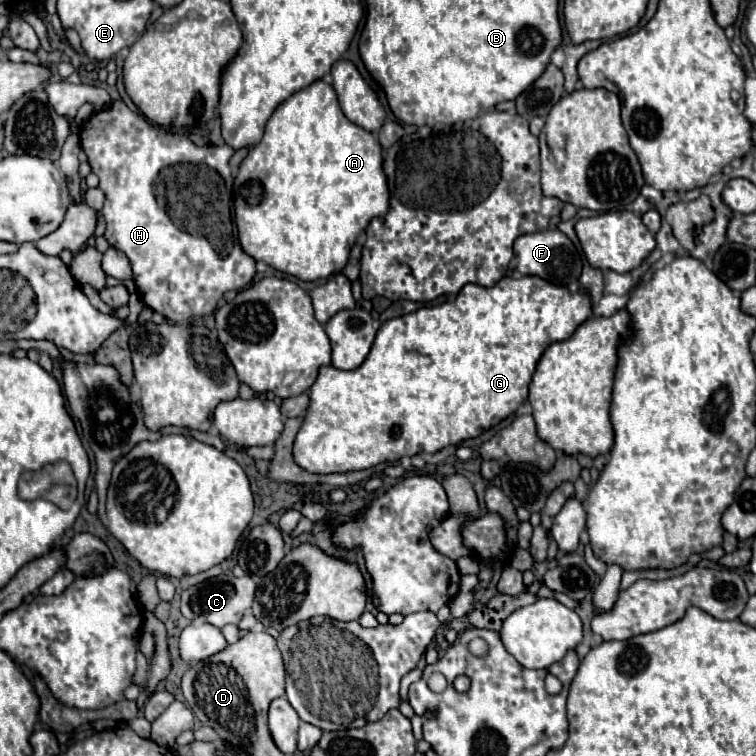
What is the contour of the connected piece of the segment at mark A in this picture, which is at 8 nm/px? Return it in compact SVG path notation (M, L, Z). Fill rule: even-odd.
M316 81L310 87L304 87L302 91L294 93L292 97L288 97L284 103L280 103L276 107L276 111L272 113L272 117L266 123L266 133L262 137L262 141L248 153L248 157L244 159L244 163L240 165L240 171L234 179L234 213L236 213L236 227L238 227L238 239L242 249L254 259L254 261L264 261L266 265L274 267L276 271L284 273L284 275L294 275L302 281L316 281L316 279L326 279L334 273L340 273L350 257L350 249L356 243L356 237L366 229L366 225L374 219L374 217L382 217L388 211L388 185L386 185L386 175L382 171L382 147L376 139L374 133L364 131L362 127L350 123L346 119L346 115L342 113L336 93L332 89L330 83L326 81Z

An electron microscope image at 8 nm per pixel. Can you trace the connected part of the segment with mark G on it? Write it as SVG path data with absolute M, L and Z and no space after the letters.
M528 275L528 277L518 277L518 279L504 277L494 287L488 287L488 289L480 287L480 285L466 285L466 287L462 287L462 291L456 295L454 301L446 301L442 305L432 305L432 307L422 307L414 313L390 319L380 327L370 355L366 357L366 361L358 369L340 371L330 365L330 367L322 367L318 371L318 379L310 389L312 401L308 407L308 415L304 419L302 431L298 431L296 441L294 441L294 459L300 467L304 467L310 473L346 473L346 471L356 471L356 469L370 469L370 467L384 463L384 461L398 461L404 455L412 457L418 453L436 453L444 447L474 439L480 433L484 433L484 431L492 429L494 425L498 425L500 421L504 421L506 417L510 417L528 399L528 383L532 379L532 373L534 373L536 363L538 363L540 355L544 353L544 349L556 341L566 341L576 331L576 327L590 317L592 317L592 301L586 291L570 293L562 285L552 285L540 277Z

